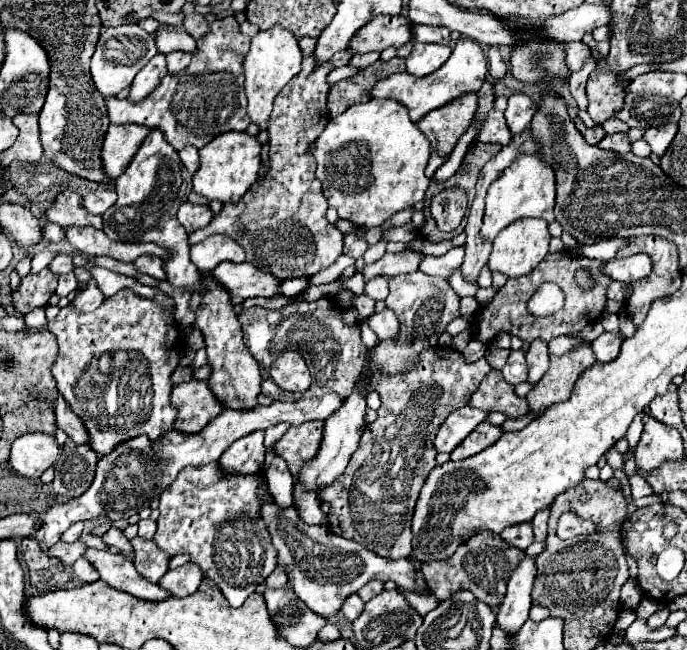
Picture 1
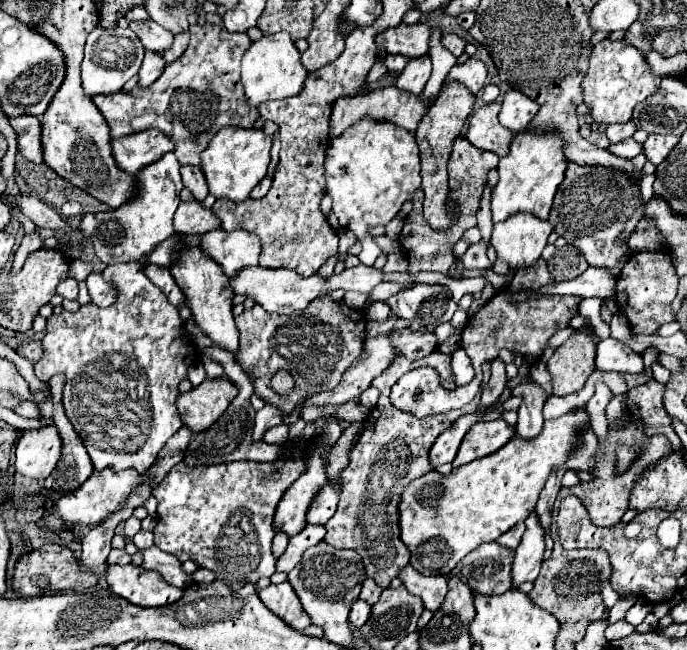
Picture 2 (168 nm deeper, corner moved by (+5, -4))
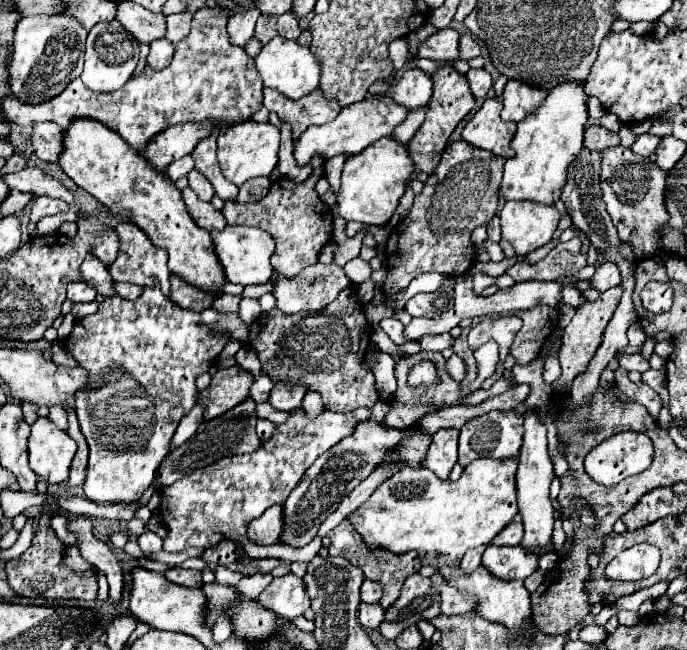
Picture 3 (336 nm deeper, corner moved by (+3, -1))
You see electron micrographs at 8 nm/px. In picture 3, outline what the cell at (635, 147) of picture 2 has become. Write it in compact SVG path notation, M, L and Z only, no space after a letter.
M640 134L640 136L636 138L636 142L632 144L632 152L634 152L634 154L640 154L640 156L650 156L650 154L656 150L658 142L660 142L660 136Z

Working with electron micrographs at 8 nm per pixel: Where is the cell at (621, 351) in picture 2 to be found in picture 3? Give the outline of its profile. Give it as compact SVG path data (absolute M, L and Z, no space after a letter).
M618 354L620 368L624 370L636 370L636 372L646 372L650 364L640 356L640 354Z

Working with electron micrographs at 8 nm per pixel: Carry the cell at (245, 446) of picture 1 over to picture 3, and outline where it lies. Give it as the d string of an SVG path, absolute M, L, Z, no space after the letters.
M274 386L270 392L270 398L268 398L268 404L274 410L290 412L302 404L304 394L306 394L304 386Z

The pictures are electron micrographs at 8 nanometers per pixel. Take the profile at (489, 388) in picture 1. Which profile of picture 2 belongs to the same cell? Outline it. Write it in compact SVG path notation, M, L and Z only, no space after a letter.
M494 359L492 361L492 377L486 383L486 387L482 389L482 403L488 405L488 403L496 401L502 395L502 391L506 389L506 381L508 379L506 379L506 371L504 371L504 363L500 359Z

